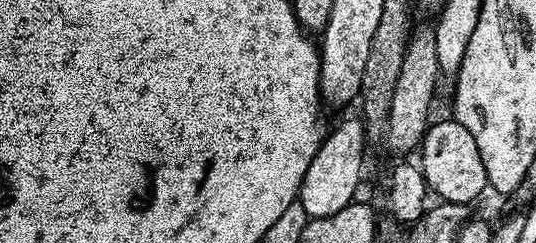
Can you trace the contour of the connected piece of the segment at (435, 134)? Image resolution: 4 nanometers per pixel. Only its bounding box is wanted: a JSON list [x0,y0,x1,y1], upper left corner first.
[420,120,488,206]

